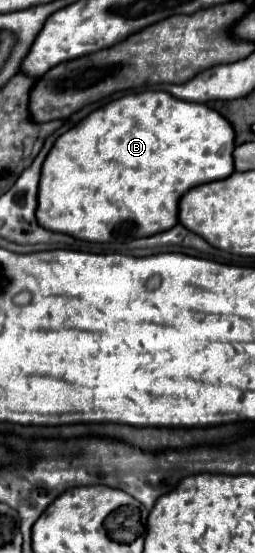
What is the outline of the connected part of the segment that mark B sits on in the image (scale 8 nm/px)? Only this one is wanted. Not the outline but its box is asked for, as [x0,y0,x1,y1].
[37,91,233,243]

